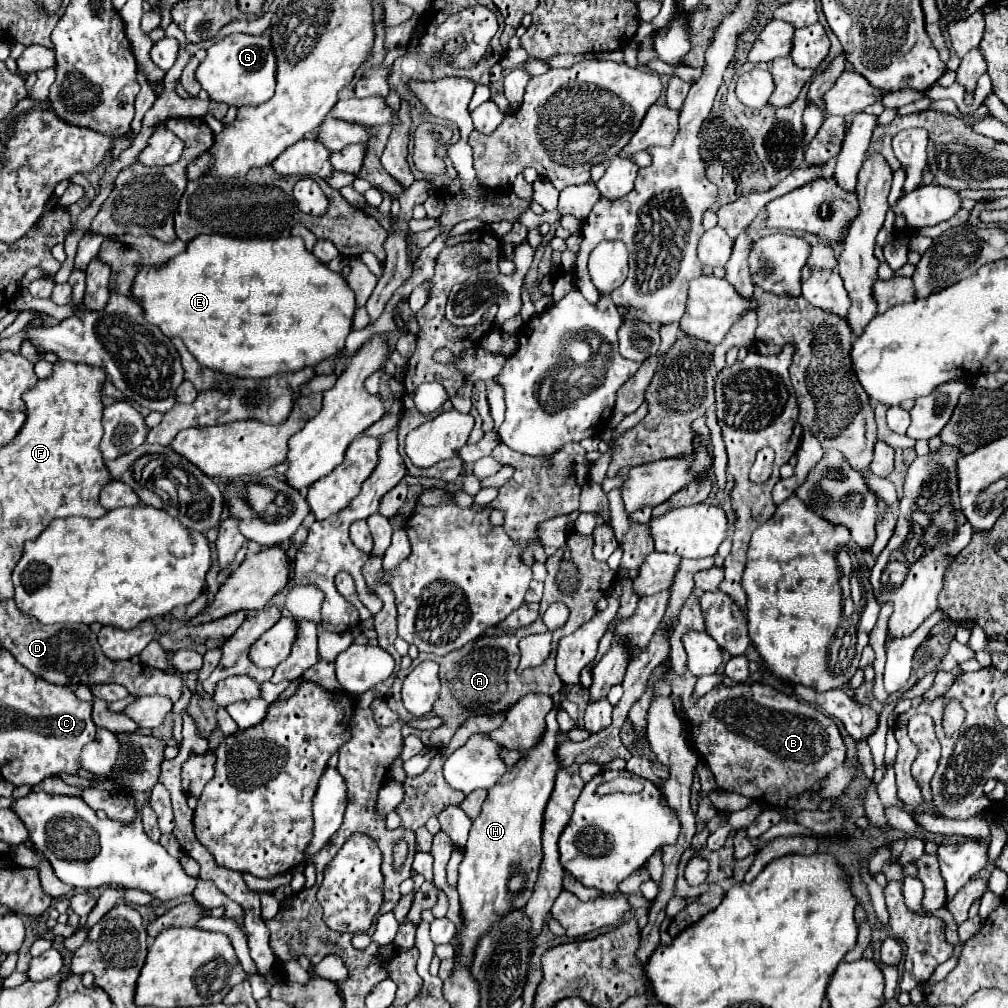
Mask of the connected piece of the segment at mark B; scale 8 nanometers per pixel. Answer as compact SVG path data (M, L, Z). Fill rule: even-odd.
M667 666L653 670L645 692L627 714L633 732L643 740L647 740L647 710L657 678L669 680L671 698L681 700L693 750L701 762L707 762L719 786L729 792L749 796L757 802L771 802L773 806L785 806L787 798L815 790L817 782L847 758L847 748L837 724L815 706L799 702L797 696L783 694L769 684L741 682L731 686L723 684L701 698L693 698L697 676L689 670L679 676Z

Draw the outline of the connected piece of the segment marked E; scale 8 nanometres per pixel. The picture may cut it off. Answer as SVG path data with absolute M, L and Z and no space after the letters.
M201 234L197 238L193 238L185 252L177 254L175 258L171 258L169 262L161 264L161 266L139 266L133 284L131 284L131 294L133 298L137 298L141 302L143 308L143 316L149 324L157 326L167 338L181 338L187 346L187 350L197 358L199 364L227 374L227 376L237 376L237 378L269 378L273 374L279 372L295 372L301 370L305 366L317 366L321 360L337 354L343 344L347 334L351 332L351 320L353 320L353 312L355 312L355 298L353 298L353 290L349 290L349 286L345 286L343 276L337 272L331 272L323 262L319 262L311 252L305 250L303 240L301 238L267 238L267 240L245 240L245 238L229 238L229 236L217 236L217 234Z

